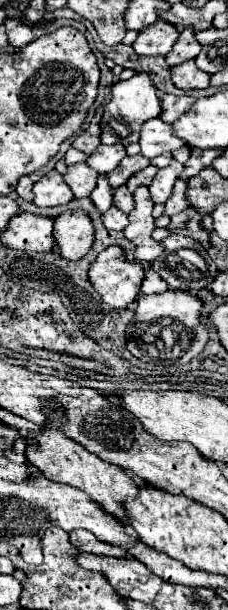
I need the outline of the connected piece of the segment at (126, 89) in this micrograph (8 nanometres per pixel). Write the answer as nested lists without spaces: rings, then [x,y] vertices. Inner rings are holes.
[[[138,73],[138,75],[134,75],[134,77],[128,79],[128,81],[116,81],[116,83],[112,85],[110,101],[106,103],[106,107],[104,107],[104,117],[102,117],[102,121],[100,121],[100,129],[102,129],[100,141],[102,141],[104,145],[114,145],[114,143],[124,143],[124,145],[128,145],[128,143],[136,143],[136,141],[138,141],[140,125],[146,123],[148,119],[158,117],[160,111],[162,111],[162,109],[160,109],[160,99],[158,99],[158,95],[156,95],[156,87],[150,83],[150,75]],[[112,119],[116,119],[116,121],[120,121],[122,125],[128,127],[128,131],[130,131],[128,137],[120,139],[120,137],[114,133],[114,129],[108,125],[108,121],[112,121]]]

